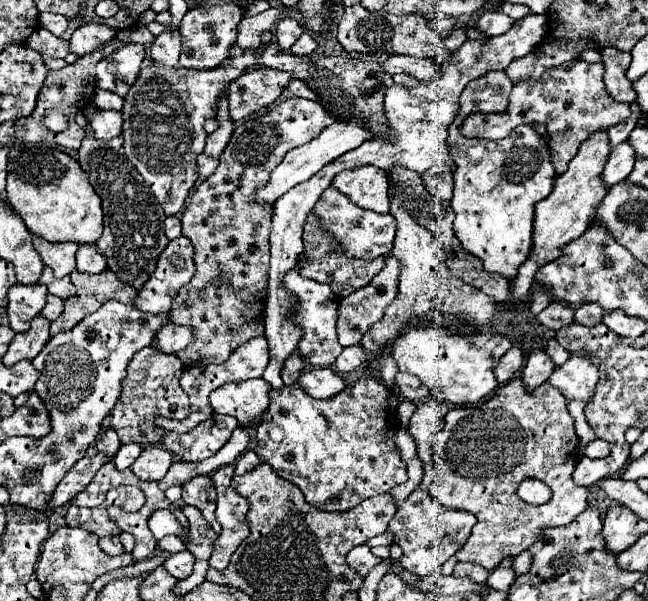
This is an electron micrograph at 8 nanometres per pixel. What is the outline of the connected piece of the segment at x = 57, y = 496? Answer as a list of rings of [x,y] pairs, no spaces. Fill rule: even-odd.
[[[97,453],[93,457],[83,457],[81,461],[77,461],[75,467],[67,473],[67,477],[57,485],[57,489],[53,493],[53,501],[49,507],[55,509],[55,507],[69,503],[77,493],[81,493],[93,481],[99,467],[107,461],[111,461],[111,457],[105,453]]]

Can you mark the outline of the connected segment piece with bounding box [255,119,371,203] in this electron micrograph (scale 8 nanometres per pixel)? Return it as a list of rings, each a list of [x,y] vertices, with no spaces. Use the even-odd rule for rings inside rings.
[[[347,119],[347,121],[337,121],[337,123],[329,125],[327,129],[323,129],[323,131],[319,133],[319,137],[311,139],[309,143],[305,143],[305,145],[301,145],[301,147],[291,149],[291,151],[285,155],[283,163],[271,173],[271,181],[269,181],[263,189],[259,189],[259,193],[255,193],[255,201],[261,201],[261,203],[275,203],[277,197],[281,197],[283,193],[287,193],[287,189],[295,187],[297,183],[303,183],[303,181],[311,179],[311,177],[313,177],[317,171],[321,171],[327,163],[335,161],[335,157],[339,157],[339,155],[343,155],[343,153],[355,149],[357,145],[361,145],[361,143],[367,141],[367,139],[371,139],[371,131],[367,129],[365,121]]]

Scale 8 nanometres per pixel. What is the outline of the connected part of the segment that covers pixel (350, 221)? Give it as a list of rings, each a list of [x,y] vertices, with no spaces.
[[[333,187],[323,191],[323,197],[319,197],[317,205],[313,207],[313,213],[319,213],[323,225],[327,225],[327,229],[331,229],[331,233],[335,233],[339,241],[343,241],[343,247],[347,249],[347,253],[351,253],[351,257],[381,257],[389,255],[393,249],[395,217],[391,213],[379,215],[375,211],[357,207]]]

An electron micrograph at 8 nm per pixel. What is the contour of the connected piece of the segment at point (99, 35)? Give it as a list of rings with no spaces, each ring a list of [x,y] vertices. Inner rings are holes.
[[[97,23],[81,25],[69,41],[69,51],[75,53],[77,57],[83,57],[83,55],[111,43],[115,39],[115,35],[117,35],[117,31],[107,25],[97,25]]]

